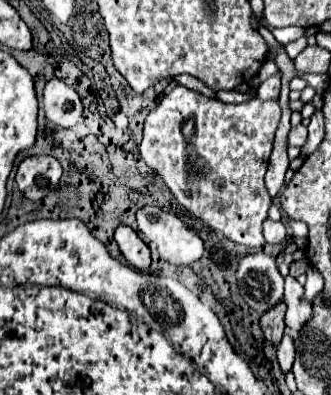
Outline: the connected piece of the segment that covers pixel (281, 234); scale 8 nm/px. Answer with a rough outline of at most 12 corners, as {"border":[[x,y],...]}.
{"border":[[264,221],[266,243],[284,243],[286,229],[278,221]]}

